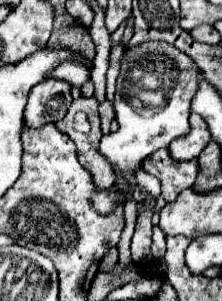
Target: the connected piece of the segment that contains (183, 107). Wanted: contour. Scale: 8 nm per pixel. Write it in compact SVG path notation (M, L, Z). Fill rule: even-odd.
M144 41L144 43L124 51L122 65L120 65L120 75L118 75L118 81L116 81L116 95L114 95L114 111L116 111L118 131L102 135L102 139L100 139L100 153L108 159L108 163L112 165L112 171L116 175L124 177L124 181L130 185L130 189L124 191L124 189L120 189L118 183L114 183L106 191L96 191L90 197L90 203L92 203L92 207L96 207L98 215L106 217L116 207L120 207L120 205L124 205L128 201L128 195L138 185L136 183L136 171L142 167L146 157L150 157L160 147L168 147L172 139L184 137L190 131L190 125L188 125L190 101L192 101L192 95L196 93L198 81L200 81L200 67L196 67L196 63L192 59L188 59L188 55L184 55L180 49L176 49L176 47L168 45L168 43ZM156 57L168 57L170 59L170 79L176 85L172 89L164 89L164 91L168 91L168 93L164 93L166 97L156 97L158 101L154 101L150 105L150 103L142 101L144 89L138 87L136 83L130 83L128 79L132 75L134 63L136 65L152 63L152 61L156 61Z

